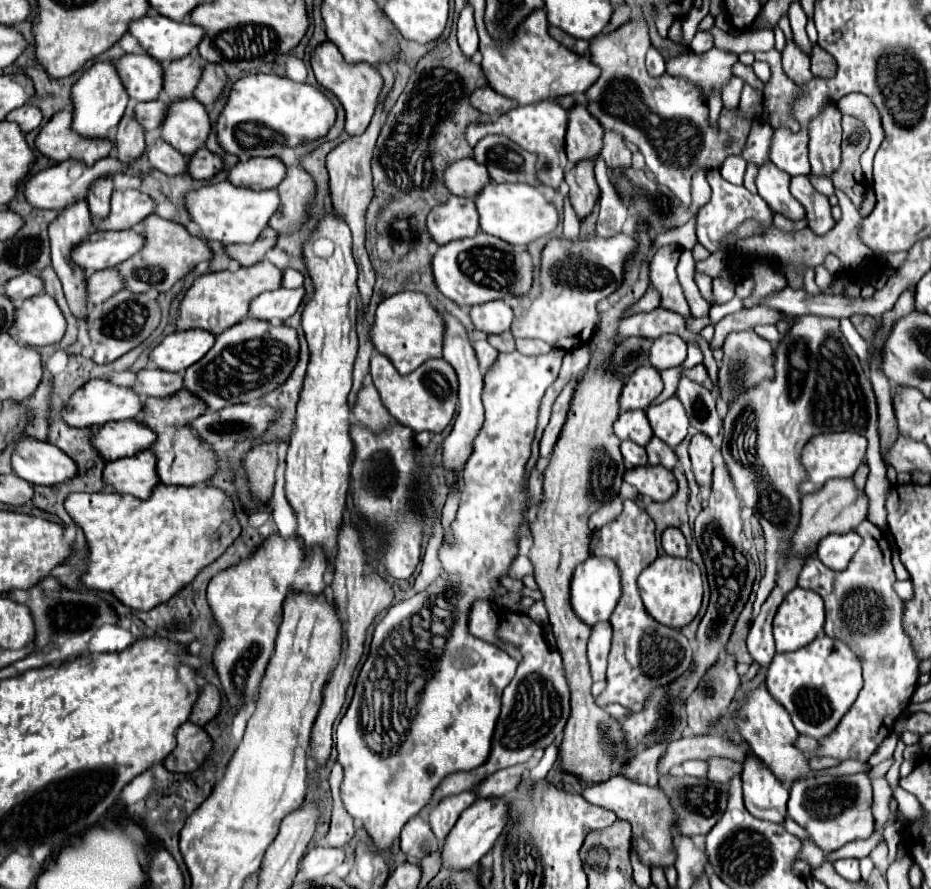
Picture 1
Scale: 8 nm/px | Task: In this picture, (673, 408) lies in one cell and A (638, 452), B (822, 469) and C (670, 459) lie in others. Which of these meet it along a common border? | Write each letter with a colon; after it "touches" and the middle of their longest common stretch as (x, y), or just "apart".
A: apart
B: apart
C: touches (663, 442)

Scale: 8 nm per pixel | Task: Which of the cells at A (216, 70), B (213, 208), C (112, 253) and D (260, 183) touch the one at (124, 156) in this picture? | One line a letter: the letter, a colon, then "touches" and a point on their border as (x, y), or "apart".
A: apart
B: apart
C: apart
D: apart

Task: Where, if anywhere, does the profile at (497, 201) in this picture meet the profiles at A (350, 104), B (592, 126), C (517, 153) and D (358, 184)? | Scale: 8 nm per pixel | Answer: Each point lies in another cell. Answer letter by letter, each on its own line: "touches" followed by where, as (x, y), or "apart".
A: apart
B: apart
C: touches (512, 182)
D: apart

